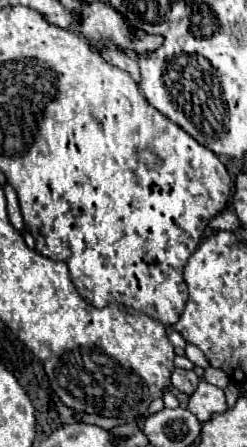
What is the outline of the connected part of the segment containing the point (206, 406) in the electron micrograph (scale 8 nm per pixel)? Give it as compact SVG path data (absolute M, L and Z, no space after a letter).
M200 382L198 390L192 394L190 402L188 402L188 410L200 420L206 422L212 414L216 412L224 412L228 408L226 404L226 396L218 386L212 386L208 382Z

